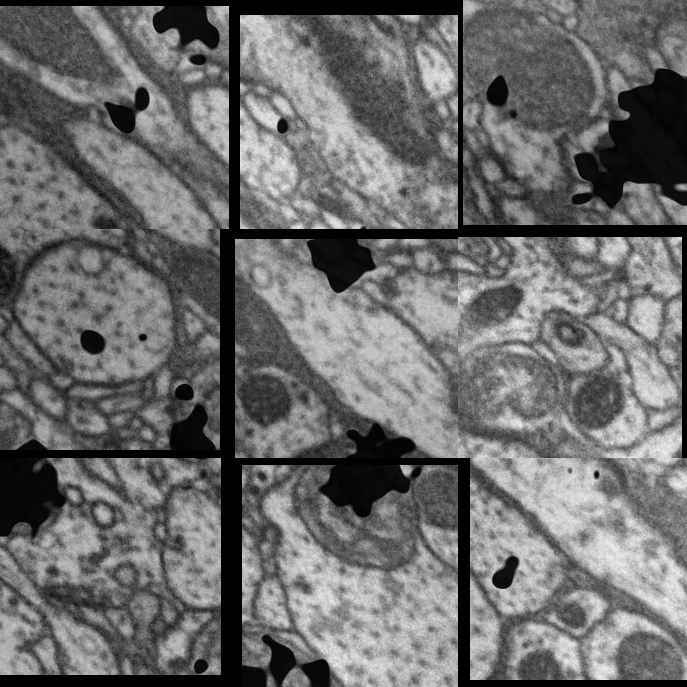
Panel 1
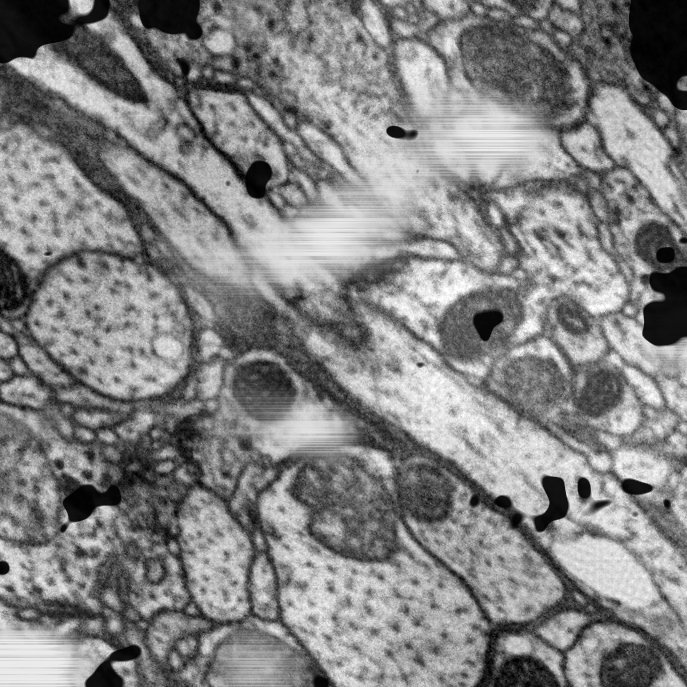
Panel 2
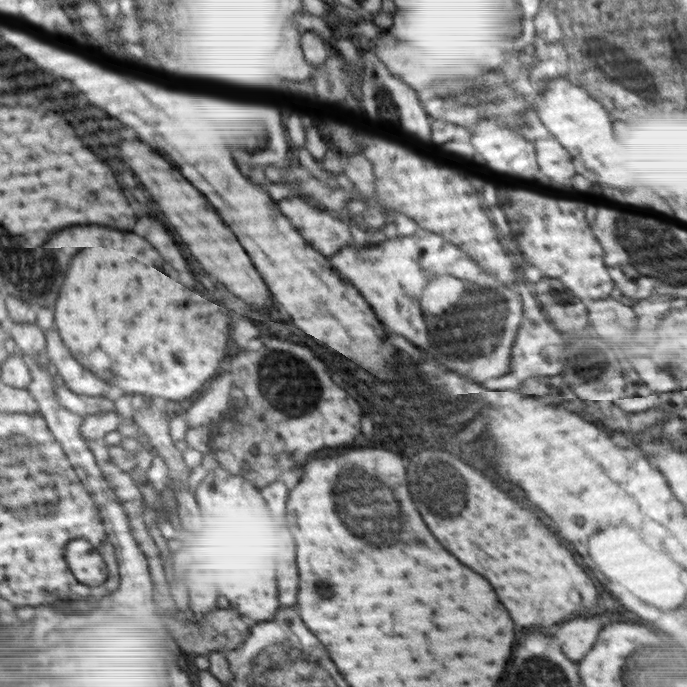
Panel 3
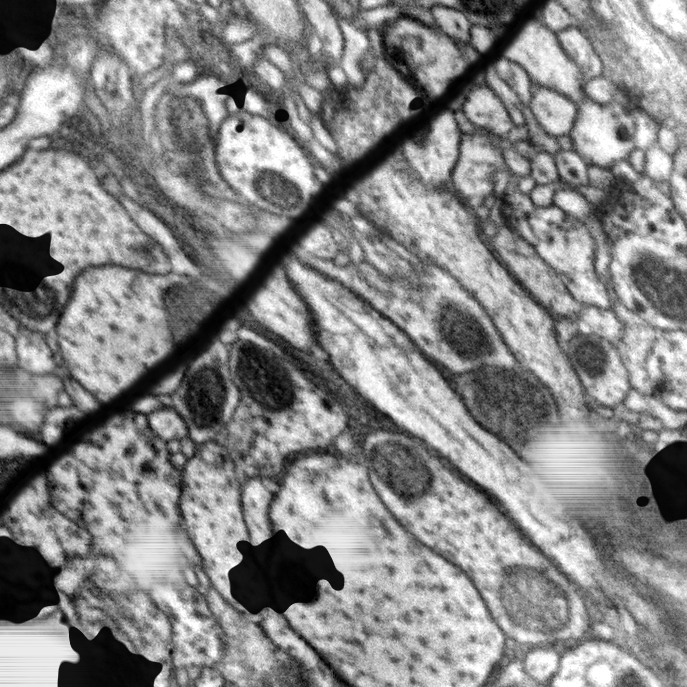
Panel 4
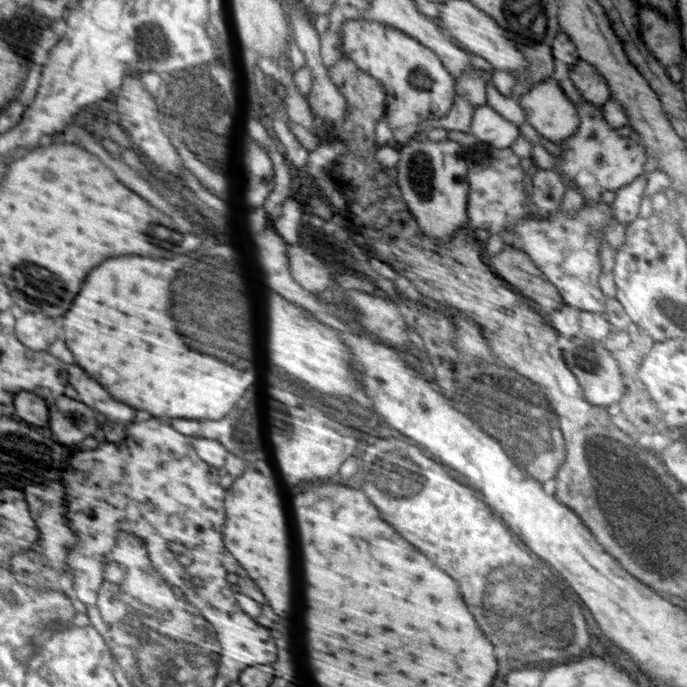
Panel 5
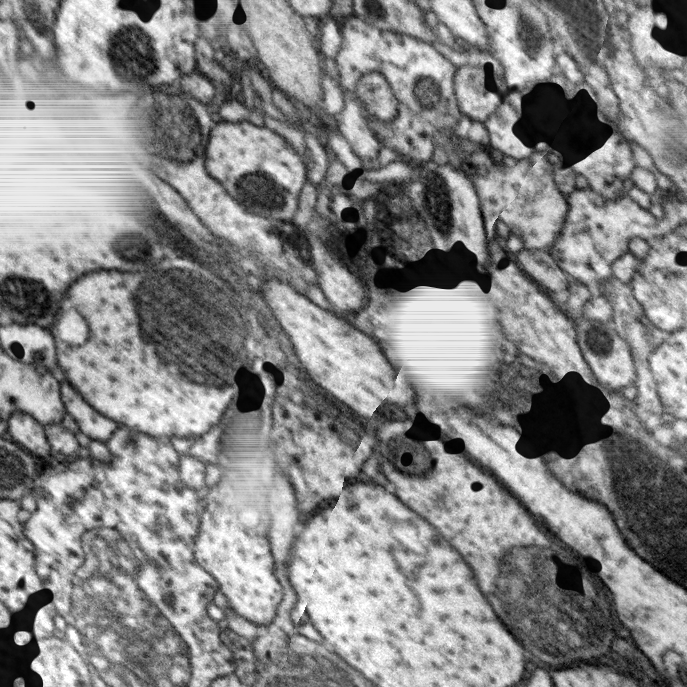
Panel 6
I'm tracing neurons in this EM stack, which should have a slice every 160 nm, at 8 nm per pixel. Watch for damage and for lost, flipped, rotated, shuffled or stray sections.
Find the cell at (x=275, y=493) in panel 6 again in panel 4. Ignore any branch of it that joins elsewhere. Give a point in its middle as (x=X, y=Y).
(x=257, y=496)

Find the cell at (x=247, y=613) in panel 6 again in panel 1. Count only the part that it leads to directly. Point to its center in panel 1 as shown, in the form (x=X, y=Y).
(x=203, y=549)

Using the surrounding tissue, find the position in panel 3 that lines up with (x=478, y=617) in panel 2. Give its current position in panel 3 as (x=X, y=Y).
(x=497, y=615)

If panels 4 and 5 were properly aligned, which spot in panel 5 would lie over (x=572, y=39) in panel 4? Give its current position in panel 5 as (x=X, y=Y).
(x=580, y=58)

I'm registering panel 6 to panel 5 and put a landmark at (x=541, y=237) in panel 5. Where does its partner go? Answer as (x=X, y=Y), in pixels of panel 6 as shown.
(x=557, y=226)

